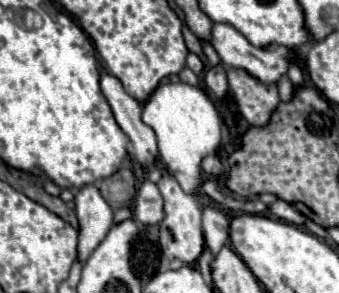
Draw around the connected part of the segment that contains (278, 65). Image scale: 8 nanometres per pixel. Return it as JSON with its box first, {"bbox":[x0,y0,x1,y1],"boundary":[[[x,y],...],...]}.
{"bbox":[212,24,290,86],"boundary":[[[214,24],[212,46],[228,68],[242,68],[266,86],[288,74],[290,60],[284,46],[256,48],[230,24]]]}

